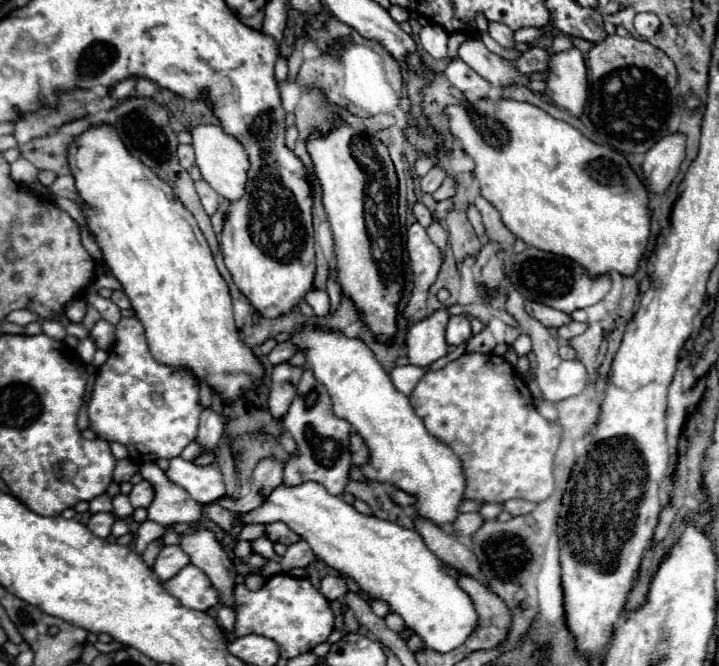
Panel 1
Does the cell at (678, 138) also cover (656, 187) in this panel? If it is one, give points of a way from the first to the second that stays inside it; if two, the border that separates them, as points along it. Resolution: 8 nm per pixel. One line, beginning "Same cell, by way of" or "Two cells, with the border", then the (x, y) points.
Same cell, by way of (658, 181)

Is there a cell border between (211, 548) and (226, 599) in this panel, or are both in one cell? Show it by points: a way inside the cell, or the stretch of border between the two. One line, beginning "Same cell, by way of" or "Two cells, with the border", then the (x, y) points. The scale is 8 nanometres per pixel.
Same cell, by way of (223, 574)

